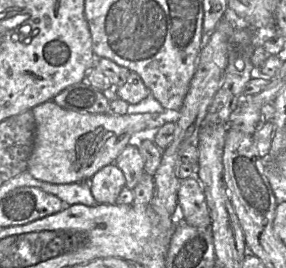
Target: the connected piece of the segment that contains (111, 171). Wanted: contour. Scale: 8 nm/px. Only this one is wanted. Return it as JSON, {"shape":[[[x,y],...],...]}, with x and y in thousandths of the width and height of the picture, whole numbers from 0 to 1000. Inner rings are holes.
{"shape":[[[402,608],[353,627],[311,672],[318,720],[339,761],[402,761],[437,690],[434,649]]]}

